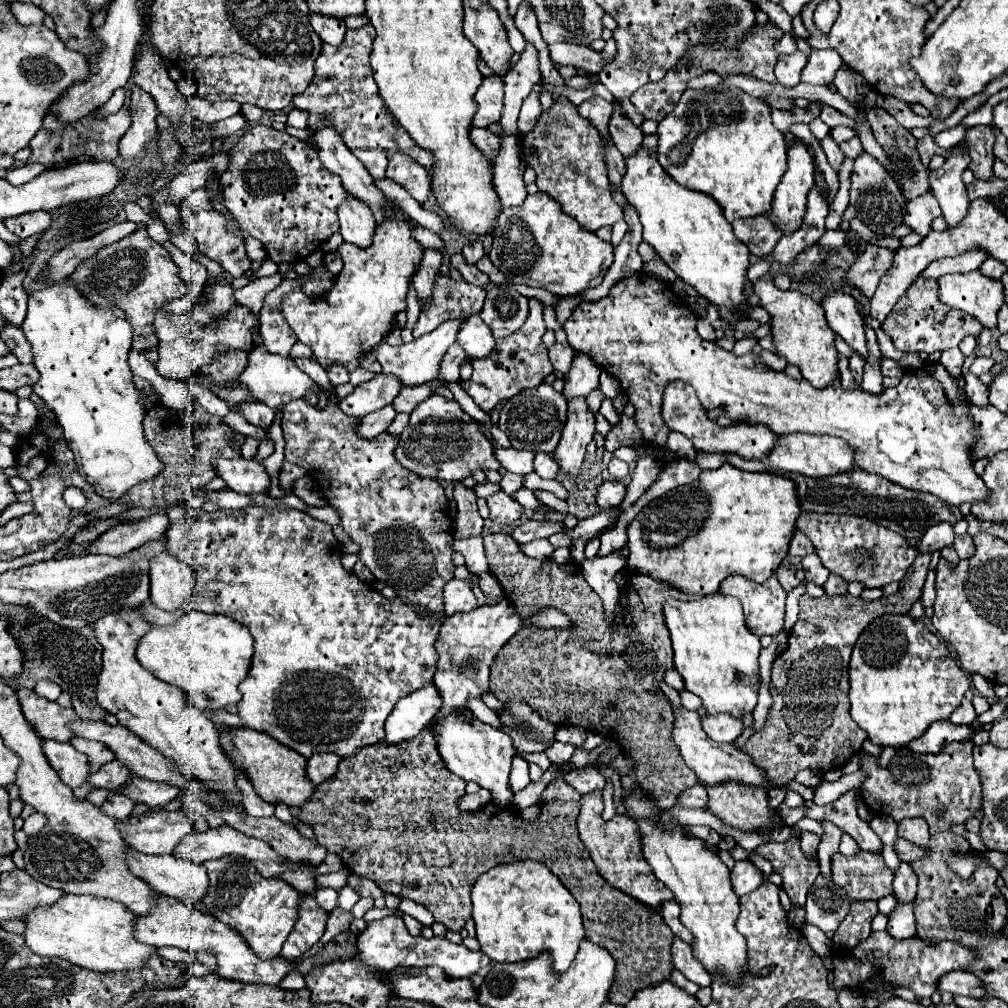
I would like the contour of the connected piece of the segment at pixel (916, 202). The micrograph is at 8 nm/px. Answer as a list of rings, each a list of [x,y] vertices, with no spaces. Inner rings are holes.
[[[925,192],[923,196],[917,196],[907,202],[905,224],[923,236],[927,236],[927,232],[931,230],[931,222],[937,216],[941,216],[941,208],[939,208],[939,202],[935,200],[933,192]]]

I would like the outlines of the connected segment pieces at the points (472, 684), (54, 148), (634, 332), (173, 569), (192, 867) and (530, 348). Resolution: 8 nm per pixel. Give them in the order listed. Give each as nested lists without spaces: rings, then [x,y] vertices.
[[[503,598],[499,604],[493,606],[481,606],[471,610],[469,614],[455,614],[445,618],[441,624],[441,636],[435,644],[439,654],[439,668],[433,678],[435,686],[441,690],[443,696],[443,708],[437,716],[443,716],[443,712],[467,712],[463,708],[467,698],[481,698],[483,690],[489,690],[489,670],[491,662],[497,656],[499,648],[515,636],[523,626],[537,626],[537,628],[571,628],[573,622],[567,614],[555,608],[545,608],[543,612],[523,620],[515,606]]]
[[[121,108],[117,114],[107,116],[107,118],[95,118],[93,114],[89,114],[89,116],[81,118],[79,122],[73,122],[67,126],[59,124],[55,120],[55,116],[49,112],[45,116],[41,136],[35,136],[29,144],[33,148],[33,154],[29,160],[37,160],[37,162],[45,164],[47,168],[61,168],[61,166],[69,166],[75,162],[89,162],[89,160],[113,162],[119,154],[119,140],[129,130],[129,126],[131,126],[131,114],[125,108]]]
[[[643,272],[617,282],[601,300],[581,302],[563,324],[563,328],[567,332],[567,342],[571,344],[571,348],[575,348],[577,352],[593,354],[595,362],[619,380],[623,394],[637,408],[637,426],[641,428],[645,440],[653,446],[663,446],[669,436],[669,430],[665,428],[661,418],[663,390],[669,382],[683,380],[695,388],[699,402],[707,410],[707,416],[723,428],[735,422],[749,422],[765,424],[777,436],[793,432],[837,436],[853,448],[855,468],[881,474],[893,484],[919,492],[931,492],[953,506],[961,506],[963,502],[973,504],[987,498],[987,486],[973,472],[969,446],[975,440],[975,426],[971,424],[969,408],[955,388],[957,378],[951,378],[951,374],[941,364],[929,364],[929,368],[905,372],[899,386],[883,390],[881,396],[871,396],[859,388],[843,390],[841,386],[817,390],[807,380],[799,382],[783,372],[771,370],[755,352],[735,356],[733,352],[723,350],[713,342],[705,342],[695,330],[695,322],[697,316],[693,314],[693,310],[673,294],[669,284]]]
[[[159,554],[151,560],[151,602],[167,612],[185,606],[189,594],[195,588],[195,572],[173,558],[171,554]]]
[[[131,848],[125,852],[125,862],[127,862],[131,874],[135,874],[141,880],[145,880],[159,894],[167,894],[167,896],[173,896],[173,898],[179,898],[179,900],[191,898],[195,902],[199,902],[201,896],[207,894],[207,872],[205,872],[205,866],[193,864],[193,862],[177,858],[173,854],[169,854],[169,856],[147,856],[147,854],[141,854],[141,852],[131,850]]]
[[[531,298],[529,300],[529,318],[523,324],[523,328],[503,340],[497,340],[491,356],[473,360],[473,374],[469,380],[465,380],[461,384],[463,384],[465,392],[475,400],[475,404],[483,412],[491,414],[497,404],[517,396],[525,388],[539,386],[545,380],[545,376],[549,376],[553,372],[553,366],[547,358],[547,346],[541,340],[545,330],[547,328],[543,322],[543,306],[539,300]]]

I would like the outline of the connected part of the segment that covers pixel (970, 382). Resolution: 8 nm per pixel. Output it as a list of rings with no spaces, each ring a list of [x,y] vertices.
[[[967,374],[965,376],[965,392],[969,396],[969,400],[975,404],[975,406],[987,406],[989,400],[987,400],[987,386],[975,376],[975,374]]]

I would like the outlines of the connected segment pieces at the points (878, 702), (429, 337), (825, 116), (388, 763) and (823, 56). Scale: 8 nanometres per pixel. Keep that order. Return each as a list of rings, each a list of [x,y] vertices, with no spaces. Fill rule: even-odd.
[[[883,614],[867,626],[851,654],[849,684],[851,718],[877,746],[905,746],[919,738],[931,722],[947,720],[963,700],[963,694],[971,688],[969,678],[951,656],[947,644],[939,640],[939,636],[935,636],[921,620],[913,620],[907,614]],[[875,632],[883,634],[883,642],[901,634],[905,640],[909,640],[909,644],[907,648],[895,646],[891,650],[877,644],[877,648],[869,642]],[[869,648],[877,648],[879,652],[871,652]],[[865,654],[875,654],[875,660],[867,662]]]
[[[447,320],[439,328],[435,328],[435,332],[415,338],[411,344],[403,346],[389,346],[387,342],[379,344],[379,348],[375,348],[373,352],[383,366],[383,374],[395,376],[401,382],[401,386],[421,386],[425,382],[435,380],[439,374],[439,360],[443,358],[447,348],[455,342],[455,332],[459,330],[459,324],[461,320]]]
[[[823,106],[823,110],[821,110],[821,120],[823,120],[829,128],[835,128],[835,126],[839,126],[839,124],[845,124],[845,126],[849,126],[849,128],[855,130],[855,122],[853,122],[851,118],[843,116],[839,110],[833,110],[831,106]]]
[[[425,728],[419,736],[411,738],[411,740],[405,740],[401,744],[387,744],[387,742],[379,742],[379,744],[373,744],[371,748],[361,748],[359,752],[355,752],[355,756],[347,756],[339,762],[339,768],[337,772],[331,776],[331,780],[325,780],[323,784],[319,784],[315,788],[315,792],[309,796],[309,800],[301,806],[301,814],[299,818],[303,822],[307,822],[313,832],[315,832],[315,840],[319,844],[323,844],[331,854],[339,856],[343,860],[343,864],[349,868],[349,872],[357,874],[357,876],[365,876],[369,880],[375,880],[379,884],[379,888],[387,894],[395,894],[397,898],[411,898],[423,906],[427,906],[433,916],[435,916],[435,922],[441,922],[445,924],[449,930],[461,930],[467,922],[467,918],[471,916],[471,888],[475,884],[475,880],[487,872],[489,868],[497,866],[497,864],[507,864],[507,862],[515,862],[515,860],[535,860],[535,862],[541,862],[545,864],[561,882],[563,886],[567,886],[567,890],[575,896],[575,900],[581,904],[581,912],[583,912],[583,924],[585,924],[585,938],[591,940],[593,944],[599,944],[601,948],[605,948],[613,958],[615,958],[615,982],[609,990],[609,1002],[613,1004],[619,1004],[619,1006],[625,1006],[633,996],[635,992],[647,988],[647,986],[655,986],[663,980],[669,980],[671,972],[673,972],[673,962],[671,962],[671,944],[673,944],[673,932],[667,928],[667,924],[663,922],[661,914],[647,906],[643,906],[641,902],[629,898],[627,894],[611,888],[605,884],[605,880],[599,876],[589,852],[585,850],[583,842],[579,840],[579,834],[577,834],[577,814],[579,814],[579,808],[581,804],[579,802],[561,802],[561,800],[551,800],[551,802],[545,802],[541,804],[541,814],[535,822],[527,822],[521,818],[521,814],[515,814],[515,812],[505,812],[501,806],[497,804],[487,804],[483,806],[481,810],[475,810],[475,812],[465,812],[465,810],[459,810],[459,799],[465,794],[466,782],[459,778],[459,776],[451,776],[451,772],[447,772],[443,768],[443,762],[439,760],[437,756],[439,752],[435,752],[435,738],[431,736],[431,732]]]
[[[813,50],[807,66],[803,68],[801,82],[827,84],[829,86],[835,78],[839,64],[843,64],[843,60],[835,50]]]

